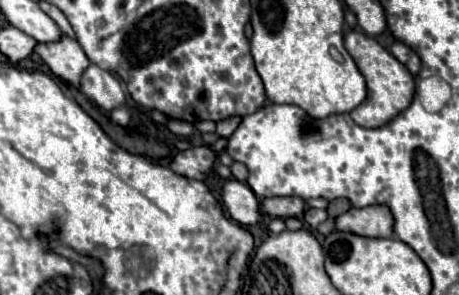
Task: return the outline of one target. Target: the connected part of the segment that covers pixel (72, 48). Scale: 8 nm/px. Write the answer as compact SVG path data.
M63 37L57 43L37 43L35 51L49 65L55 77L69 83L71 87L81 87L81 75L91 65L85 51L71 37Z

